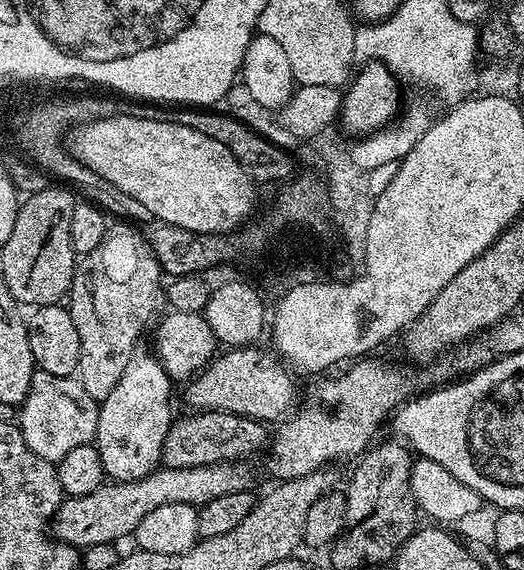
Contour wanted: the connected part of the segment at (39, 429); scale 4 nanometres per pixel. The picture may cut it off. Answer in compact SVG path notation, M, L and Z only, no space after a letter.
M36 370L29 393L18 408L17 426L25 437L25 445L29 445L37 457L45 457L50 463L58 464L65 453L94 440L98 416L99 403L85 393L78 378Z

